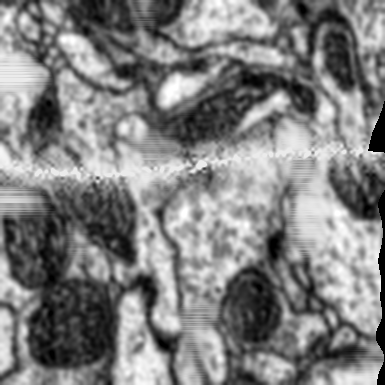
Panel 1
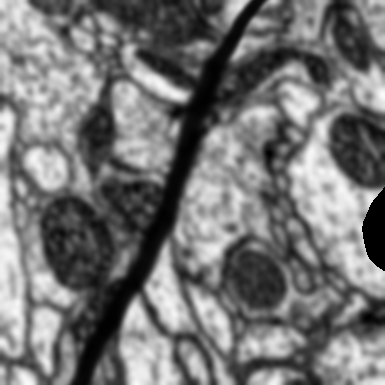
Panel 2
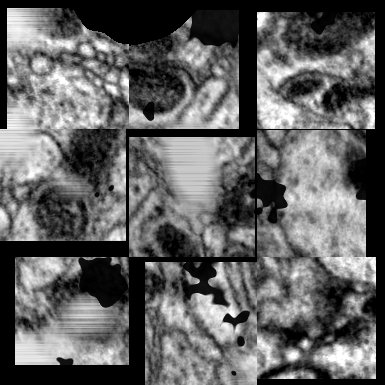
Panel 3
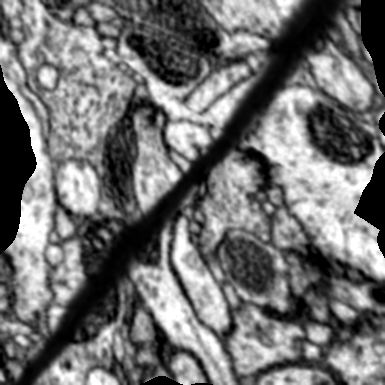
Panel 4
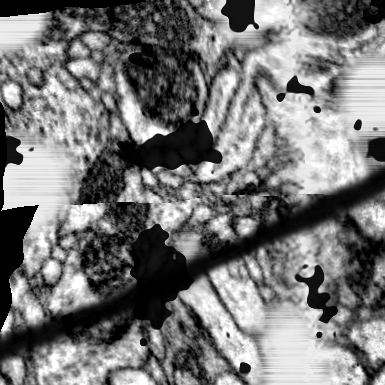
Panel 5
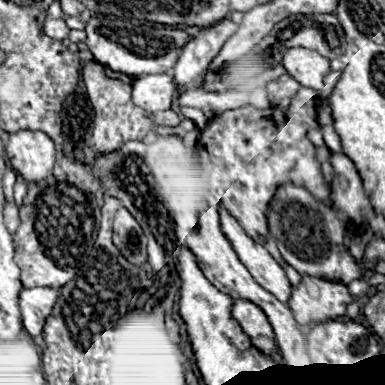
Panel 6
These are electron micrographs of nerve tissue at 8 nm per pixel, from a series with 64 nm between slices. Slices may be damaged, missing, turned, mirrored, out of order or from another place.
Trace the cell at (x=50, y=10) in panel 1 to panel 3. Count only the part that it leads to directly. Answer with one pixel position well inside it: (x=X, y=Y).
(x=106, y=48)

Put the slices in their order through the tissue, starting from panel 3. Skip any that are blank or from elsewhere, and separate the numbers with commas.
3, 5, 4, 6, 2, 1

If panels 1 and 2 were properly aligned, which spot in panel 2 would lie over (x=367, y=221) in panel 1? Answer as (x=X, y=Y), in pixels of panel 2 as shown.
(x=372, y=191)

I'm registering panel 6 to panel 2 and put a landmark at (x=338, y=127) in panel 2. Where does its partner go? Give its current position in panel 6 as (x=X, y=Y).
(x=372, y=62)

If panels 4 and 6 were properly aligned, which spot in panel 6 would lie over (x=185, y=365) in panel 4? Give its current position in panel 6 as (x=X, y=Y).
(x=246, y=318)

